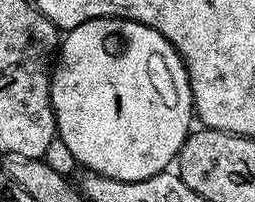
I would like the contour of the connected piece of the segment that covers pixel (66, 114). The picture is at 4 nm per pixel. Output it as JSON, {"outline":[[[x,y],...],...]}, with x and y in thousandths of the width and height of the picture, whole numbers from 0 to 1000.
{"outline":[[[463,84],[357,94],[341,109],[341,173],[325,153],[325,129],[314,124],[267,149],[251,168],[247,198],[271,223],[294,223],[302,243],[263,252],[286,272],[255,302],[255,322],[212,317],[204,327],[200,396],[224,416],[224,431],[192,431],[192,441],[224,441],[224,480],[200,480],[200,490],[224,490],[220,510],[208,515],[208,564],[224,594],[224,663],[247,703],[263,708],[298,812],[329,827],[353,856],[384,856],[408,876],[467,886],[471,896],[557,896],[651,851],[706,767],[718,708],[741,683],[749,624],[765,599],[757,455],[741,426],[741,356],[725,347],[725,317],[710,277],[694,267],[690,233],[655,193],[639,193],[639,173],[624,173],[624,153],[525,104],[471,104]]]}

